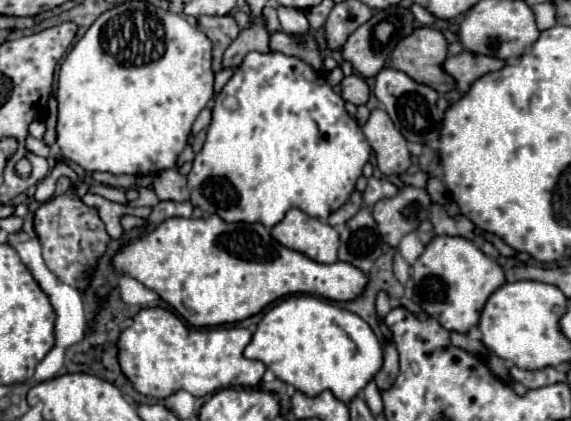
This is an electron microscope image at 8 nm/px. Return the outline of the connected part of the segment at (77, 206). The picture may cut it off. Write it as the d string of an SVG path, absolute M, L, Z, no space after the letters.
M69 191L63 195L51 197L33 213L33 229L39 237L43 259L47 267L51 269L51 273L59 281L79 291L85 291L97 261L103 257L107 243L111 241L97 209L85 205L79 197L75 197L73 191Z

